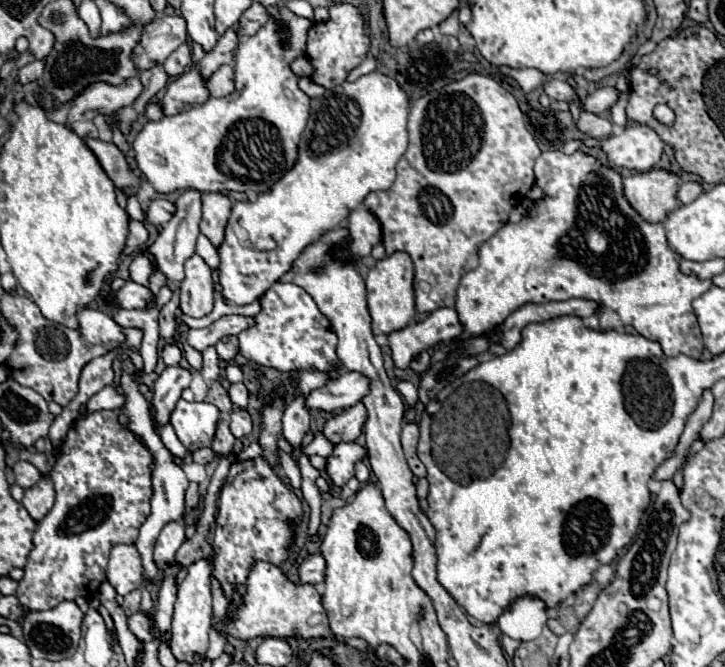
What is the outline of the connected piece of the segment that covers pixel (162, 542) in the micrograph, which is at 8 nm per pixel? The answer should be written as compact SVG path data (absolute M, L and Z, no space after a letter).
M170 522L162 528L158 542L154 546L154 562L158 568L166 566L168 562L174 560L178 548L186 540L184 536L184 522Z

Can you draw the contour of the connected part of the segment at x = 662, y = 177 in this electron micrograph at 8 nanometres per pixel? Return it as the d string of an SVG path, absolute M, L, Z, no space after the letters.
M664 168L636 172L624 178L624 186L628 202L646 222L662 222L662 218L680 204L676 198L680 176Z

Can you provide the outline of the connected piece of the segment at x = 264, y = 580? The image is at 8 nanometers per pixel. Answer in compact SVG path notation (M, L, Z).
M256 562L248 582L246 582L246 598L242 600L242 608L236 610L232 618L224 620L224 628L236 638L256 638L256 636L304 636L304 638L320 638L332 636L330 626L326 622L326 610L322 608L320 594L310 584L292 584L286 580L280 568L268 562Z

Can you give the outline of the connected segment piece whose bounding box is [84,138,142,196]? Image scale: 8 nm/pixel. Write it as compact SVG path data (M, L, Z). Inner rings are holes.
M86 138L84 144L94 152L102 170L108 174L108 178L114 182L116 188L124 190L128 196L138 192L138 184L142 182L142 178L130 172L124 154L112 142L102 142L98 138Z

